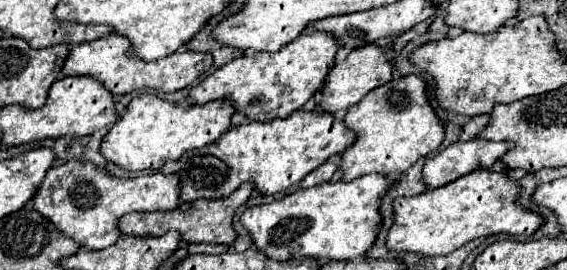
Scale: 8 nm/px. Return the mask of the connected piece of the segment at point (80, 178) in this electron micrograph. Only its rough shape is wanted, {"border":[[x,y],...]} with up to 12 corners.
{"border":[[52,166],[34,210],[80,248],[102,250],[128,212],[178,206],[178,176],[112,178]]}

